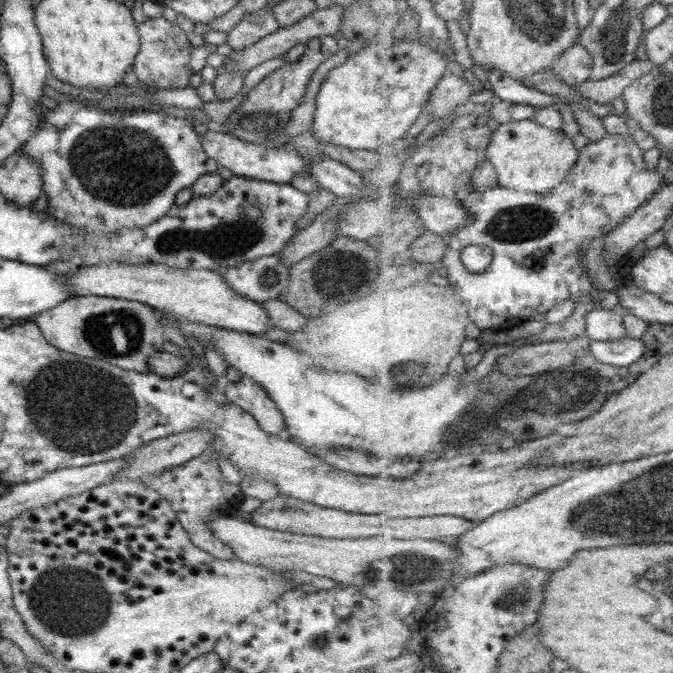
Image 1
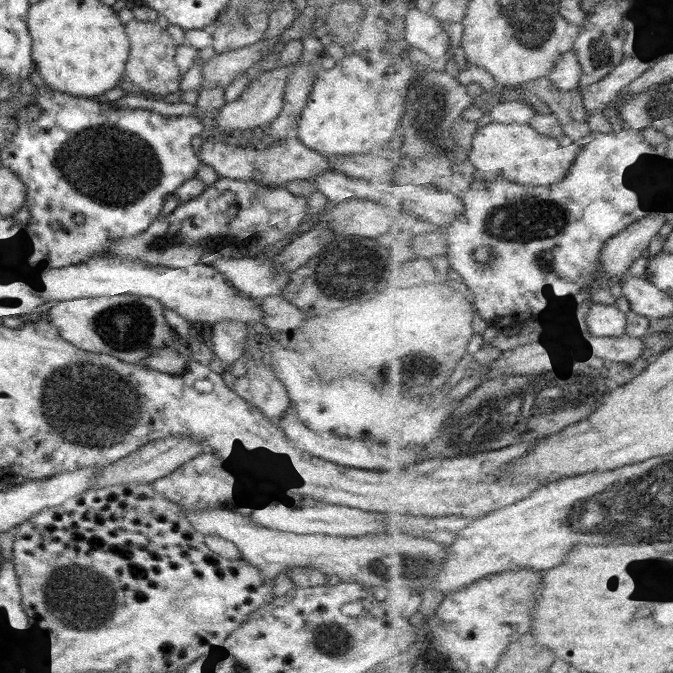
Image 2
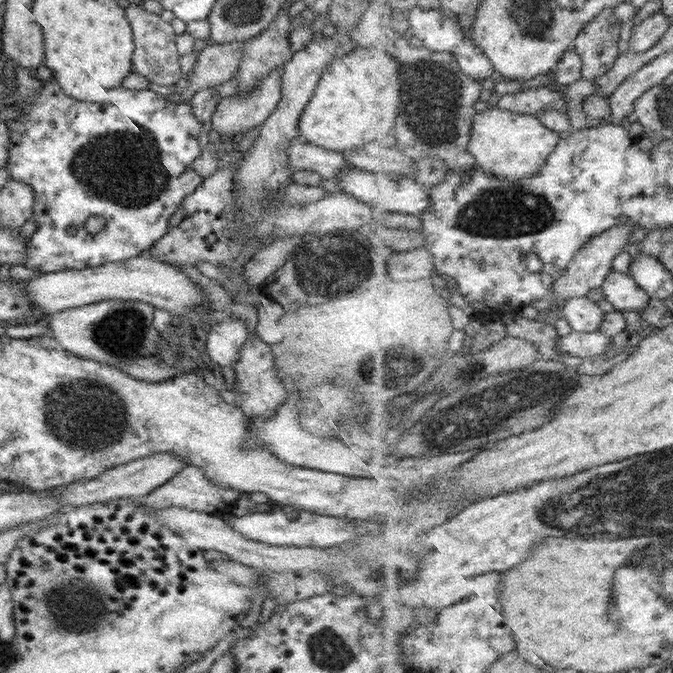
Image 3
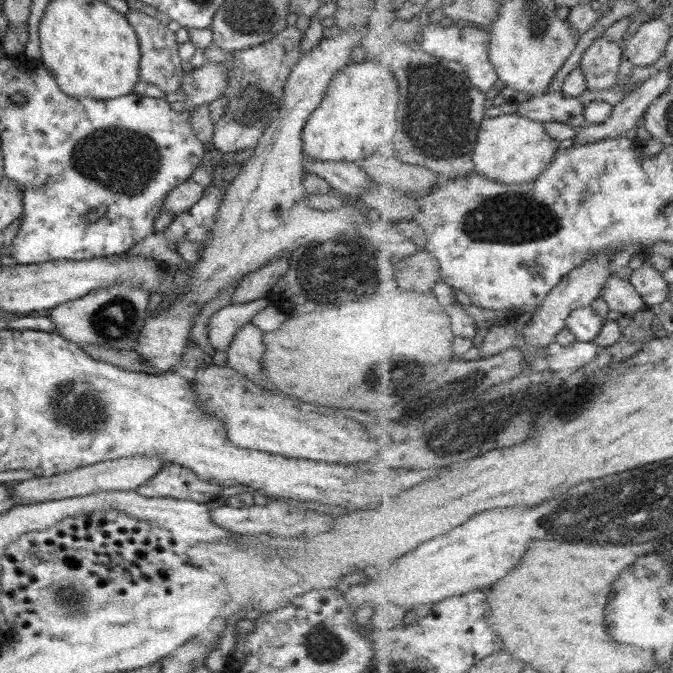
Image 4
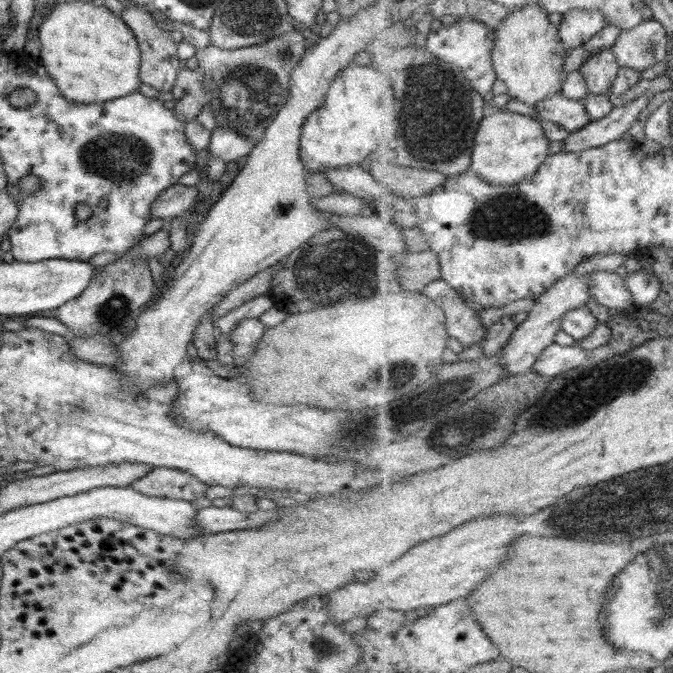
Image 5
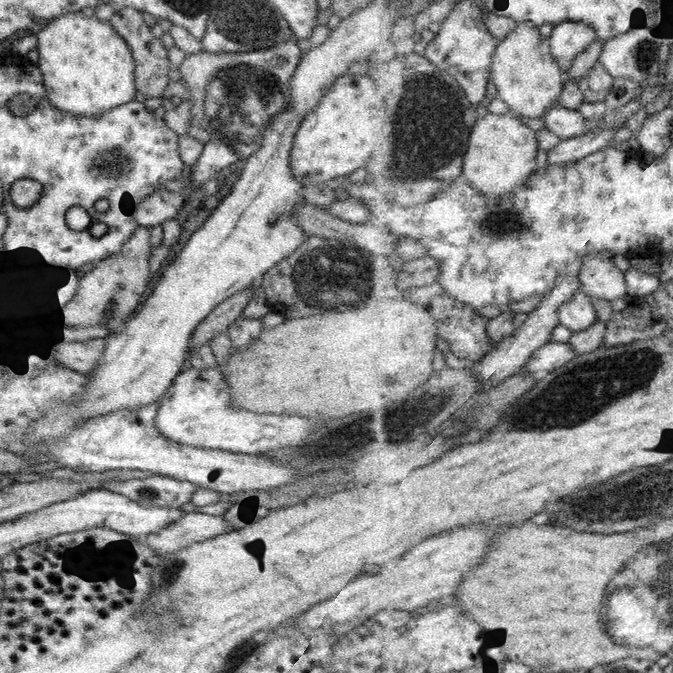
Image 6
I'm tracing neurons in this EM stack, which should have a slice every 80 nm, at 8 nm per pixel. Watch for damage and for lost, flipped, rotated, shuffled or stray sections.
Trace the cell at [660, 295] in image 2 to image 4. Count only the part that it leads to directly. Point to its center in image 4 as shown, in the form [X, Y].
[621, 295]

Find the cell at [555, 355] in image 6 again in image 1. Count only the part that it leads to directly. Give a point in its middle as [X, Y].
[625, 351]

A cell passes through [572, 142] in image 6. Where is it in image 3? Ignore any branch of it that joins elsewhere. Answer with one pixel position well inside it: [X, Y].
[623, 102]

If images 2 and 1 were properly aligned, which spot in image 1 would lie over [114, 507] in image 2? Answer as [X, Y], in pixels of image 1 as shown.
[104, 510]

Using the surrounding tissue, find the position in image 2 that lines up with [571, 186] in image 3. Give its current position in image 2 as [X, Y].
[587, 190]

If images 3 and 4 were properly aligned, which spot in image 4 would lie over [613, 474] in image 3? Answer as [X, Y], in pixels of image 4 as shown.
[619, 481]

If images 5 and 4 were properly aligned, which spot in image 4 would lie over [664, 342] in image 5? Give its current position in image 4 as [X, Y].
[664, 342]

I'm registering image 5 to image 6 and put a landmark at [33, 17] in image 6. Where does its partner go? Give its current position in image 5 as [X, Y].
[37, 11]

